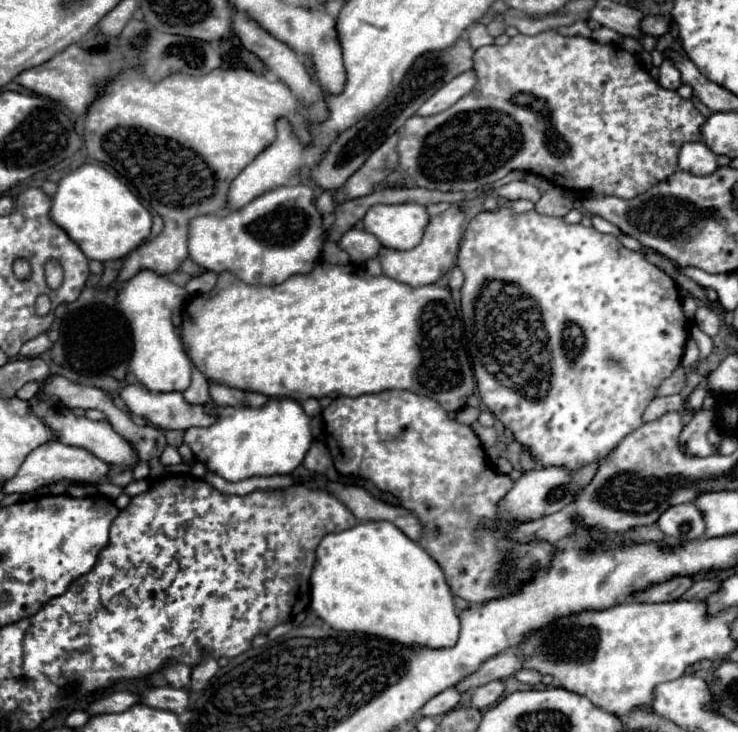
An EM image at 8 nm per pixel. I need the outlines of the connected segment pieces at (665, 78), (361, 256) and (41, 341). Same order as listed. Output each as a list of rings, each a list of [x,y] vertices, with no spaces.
[[[664,60],[662,66],[660,66],[660,76],[658,76],[658,82],[662,88],[666,90],[678,90],[682,86],[682,80],[680,80],[680,72],[676,70],[676,66],[672,64],[672,60]]]
[[[356,228],[346,232],[338,244],[342,250],[350,254],[352,262],[356,264],[362,264],[370,258],[378,258],[380,250],[384,248],[382,242],[374,234],[368,234],[366,230],[356,230]]]
[[[40,334],[40,336],[32,338],[32,340],[28,340],[28,342],[22,346],[20,354],[22,354],[22,356],[40,356],[42,352],[46,352],[46,350],[50,350],[50,348],[52,348],[50,338],[48,338],[46,334]]]

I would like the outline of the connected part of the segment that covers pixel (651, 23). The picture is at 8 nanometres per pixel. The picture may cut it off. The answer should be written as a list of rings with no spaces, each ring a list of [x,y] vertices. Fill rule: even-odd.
[[[646,16],[642,20],[642,30],[650,36],[662,36],[666,32],[670,32],[672,28],[672,20],[664,18],[664,16]]]

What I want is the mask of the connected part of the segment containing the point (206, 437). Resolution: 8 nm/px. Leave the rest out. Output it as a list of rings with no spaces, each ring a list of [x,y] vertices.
[[[284,398],[270,400],[262,408],[220,408],[220,420],[208,428],[188,428],[184,442],[190,446],[194,456],[202,460],[210,472],[240,482],[252,476],[276,476],[294,472],[310,444],[310,418],[302,410],[300,402]]]

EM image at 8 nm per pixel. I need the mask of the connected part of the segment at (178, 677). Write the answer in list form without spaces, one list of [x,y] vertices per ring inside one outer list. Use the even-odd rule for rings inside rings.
[[[168,664],[164,666],[162,674],[166,676],[166,680],[174,686],[174,688],[188,688],[190,686],[190,676],[192,676],[192,668],[186,664]]]

